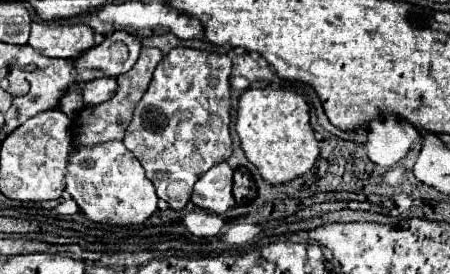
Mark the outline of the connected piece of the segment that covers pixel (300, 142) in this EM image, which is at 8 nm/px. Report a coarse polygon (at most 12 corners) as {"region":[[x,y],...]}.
{"region":[[249,87],[237,133],[267,183],[319,157],[303,95]]}

